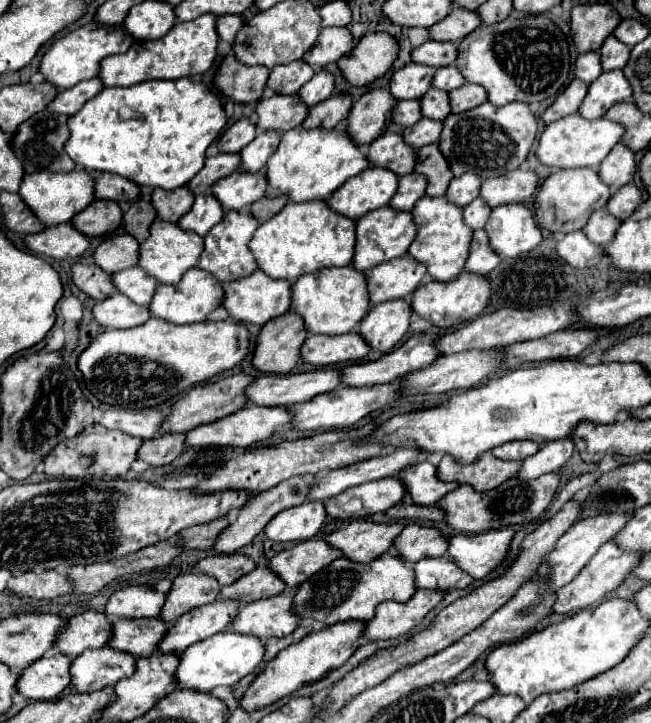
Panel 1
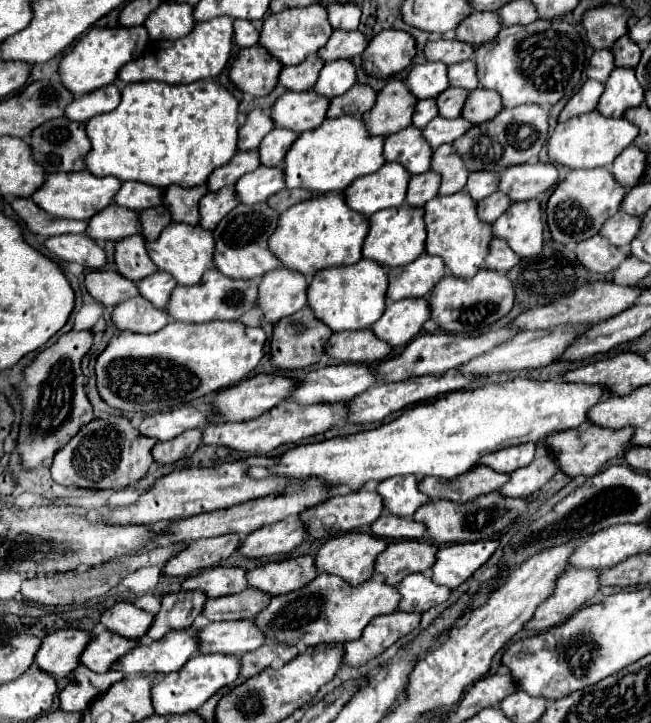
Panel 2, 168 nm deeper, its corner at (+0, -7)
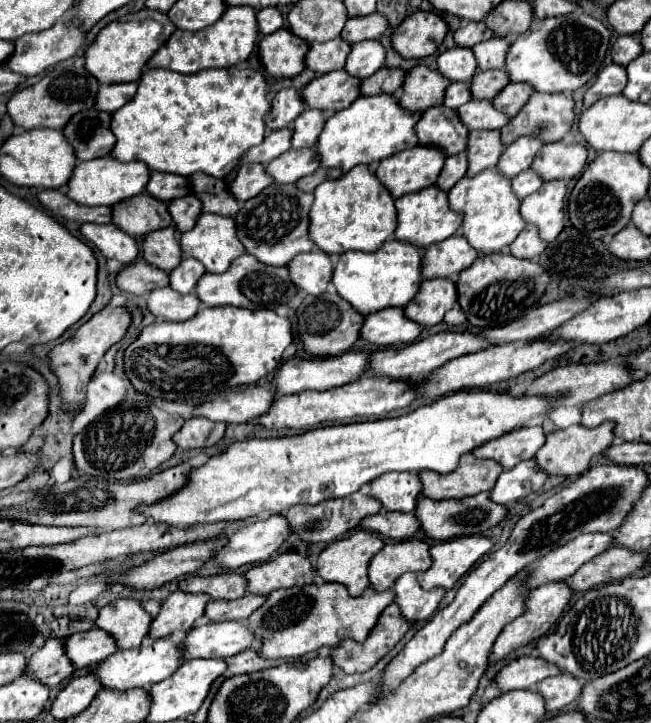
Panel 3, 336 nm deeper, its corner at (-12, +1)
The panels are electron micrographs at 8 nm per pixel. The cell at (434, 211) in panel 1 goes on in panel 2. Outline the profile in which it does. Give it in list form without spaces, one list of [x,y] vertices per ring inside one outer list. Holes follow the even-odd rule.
[[[466,191],[448,197],[434,197],[424,205],[424,223],[428,231],[426,253],[442,257],[450,275],[458,279],[474,277],[488,255],[488,243],[494,237],[492,227],[482,223],[476,215],[476,201],[472,201]]]

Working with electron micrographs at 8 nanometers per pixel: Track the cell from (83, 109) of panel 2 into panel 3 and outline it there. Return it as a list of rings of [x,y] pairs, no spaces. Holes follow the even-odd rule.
[[[120,83],[120,85],[102,85],[96,99],[96,109],[114,113],[126,105],[138,91],[138,83]]]

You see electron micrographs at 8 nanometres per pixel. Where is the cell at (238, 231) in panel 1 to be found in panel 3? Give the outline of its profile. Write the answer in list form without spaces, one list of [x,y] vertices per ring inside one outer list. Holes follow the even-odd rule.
[[[272,183],[260,195],[248,199],[234,217],[238,227],[238,239],[244,243],[246,253],[258,257],[266,265],[284,267],[298,253],[312,251],[314,241],[310,241],[308,237],[312,201],[314,195],[300,191],[296,183],[288,183],[288,185]]]

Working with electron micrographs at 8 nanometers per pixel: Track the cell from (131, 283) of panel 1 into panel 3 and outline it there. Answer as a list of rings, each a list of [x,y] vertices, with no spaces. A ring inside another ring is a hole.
[[[184,257],[182,263],[170,271],[170,287],[178,293],[194,293],[196,281],[206,273],[204,265],[192,257]]]

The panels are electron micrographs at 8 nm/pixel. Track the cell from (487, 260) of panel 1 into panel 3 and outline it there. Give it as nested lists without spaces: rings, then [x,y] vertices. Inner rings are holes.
[[[528,225],[516,237],[516,241],[510,245],[510,253],[516,255],[518,259],[534,259],[534,261],[538,261],[538,257],[542,255],[542,251],[546,247],[548,247],[548,243],[540,239],[536,225]]]

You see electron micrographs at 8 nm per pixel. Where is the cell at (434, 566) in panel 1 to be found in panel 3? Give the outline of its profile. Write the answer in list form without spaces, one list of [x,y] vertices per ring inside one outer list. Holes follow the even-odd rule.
[[[404,573],[394,583],[394,603],[400,607],[400,615],[410,623],[432,617],[444,593],[444,589],[424,591],[416,581],[416,573]]]

